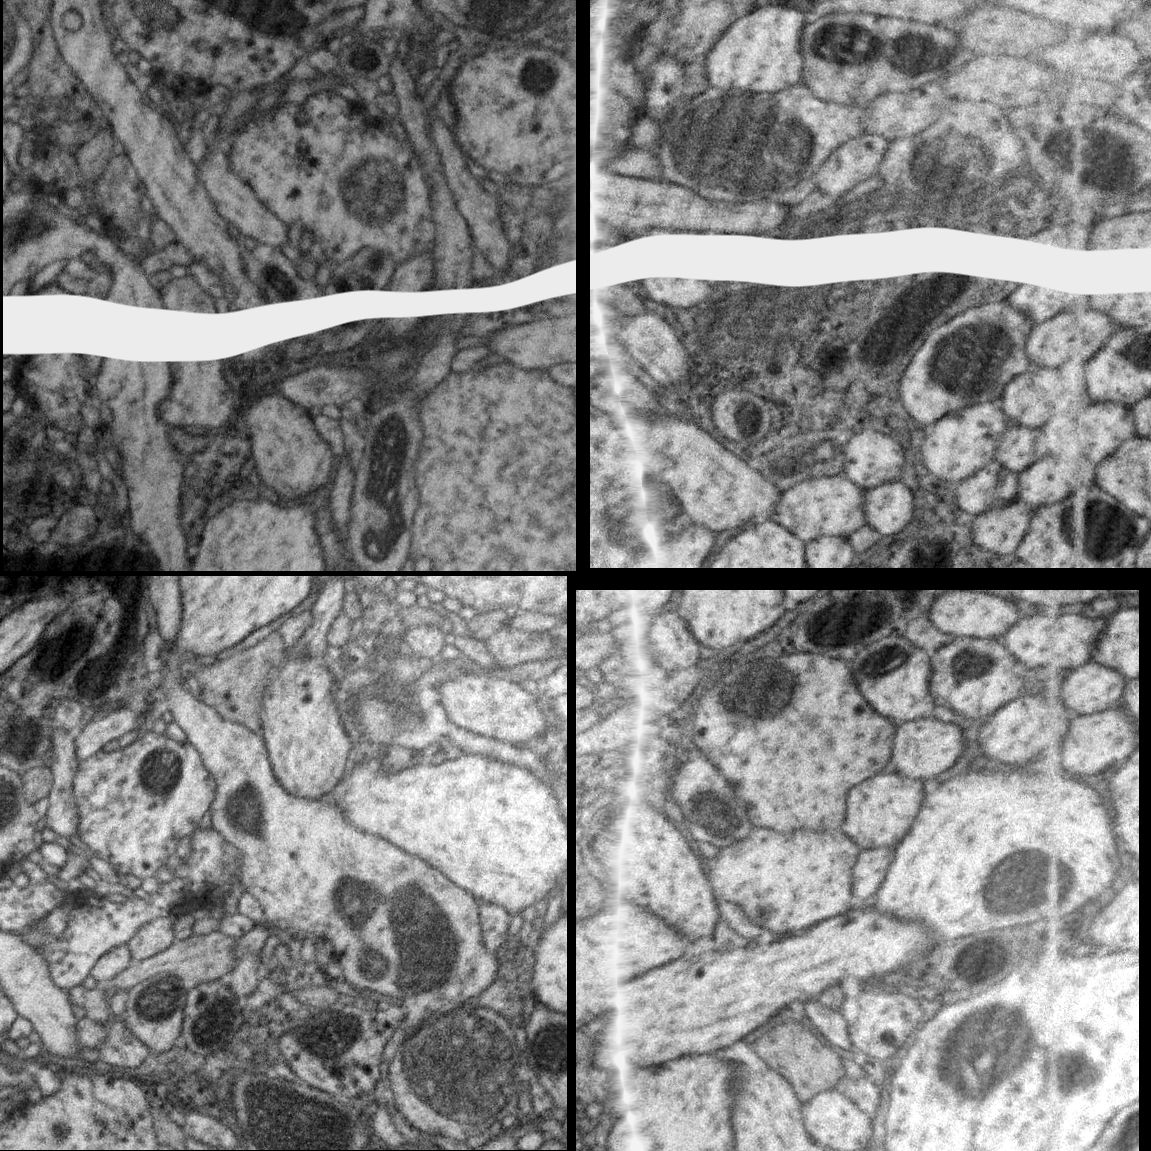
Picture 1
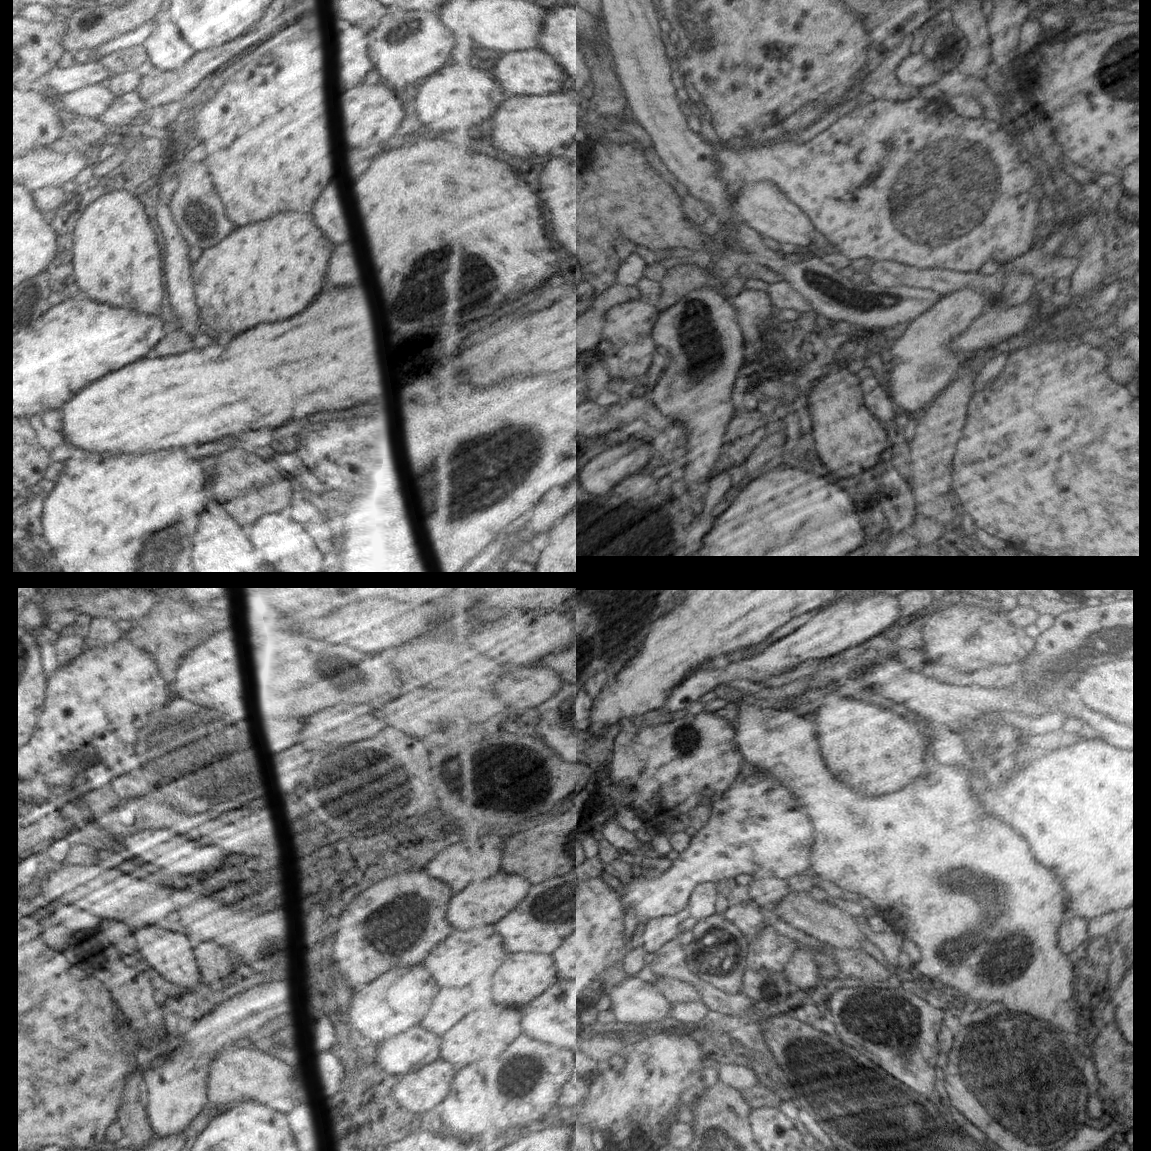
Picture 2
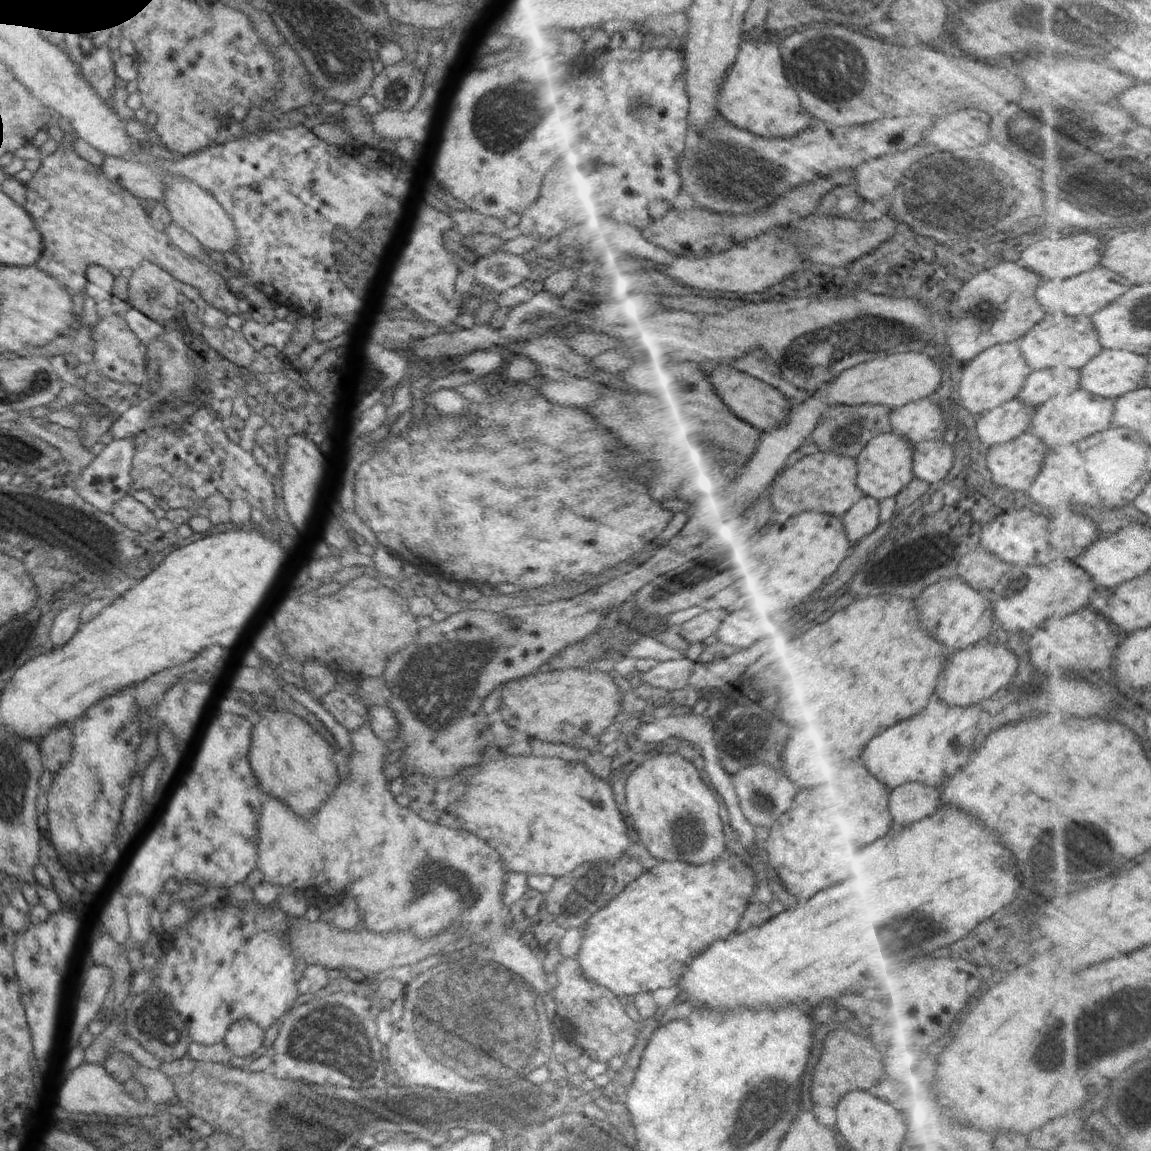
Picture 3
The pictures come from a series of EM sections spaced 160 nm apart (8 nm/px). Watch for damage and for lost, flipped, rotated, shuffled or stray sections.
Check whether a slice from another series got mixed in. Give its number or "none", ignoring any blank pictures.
none

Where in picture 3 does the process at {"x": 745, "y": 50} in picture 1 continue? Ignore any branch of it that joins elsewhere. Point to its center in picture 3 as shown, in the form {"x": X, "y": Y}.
{"x": 758, "y": 100}

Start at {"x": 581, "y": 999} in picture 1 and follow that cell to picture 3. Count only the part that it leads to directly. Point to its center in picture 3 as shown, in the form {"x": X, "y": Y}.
{"x": 639, "y": 942}

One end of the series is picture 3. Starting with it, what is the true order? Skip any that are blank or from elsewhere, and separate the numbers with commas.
3, 2, 1

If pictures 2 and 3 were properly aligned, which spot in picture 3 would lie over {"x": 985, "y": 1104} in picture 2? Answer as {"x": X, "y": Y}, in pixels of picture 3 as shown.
{"x": 434, "y": 1057}

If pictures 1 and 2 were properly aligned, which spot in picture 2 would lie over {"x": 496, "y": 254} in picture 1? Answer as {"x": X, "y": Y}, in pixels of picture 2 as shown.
{"x": 1058, "y": 247}

